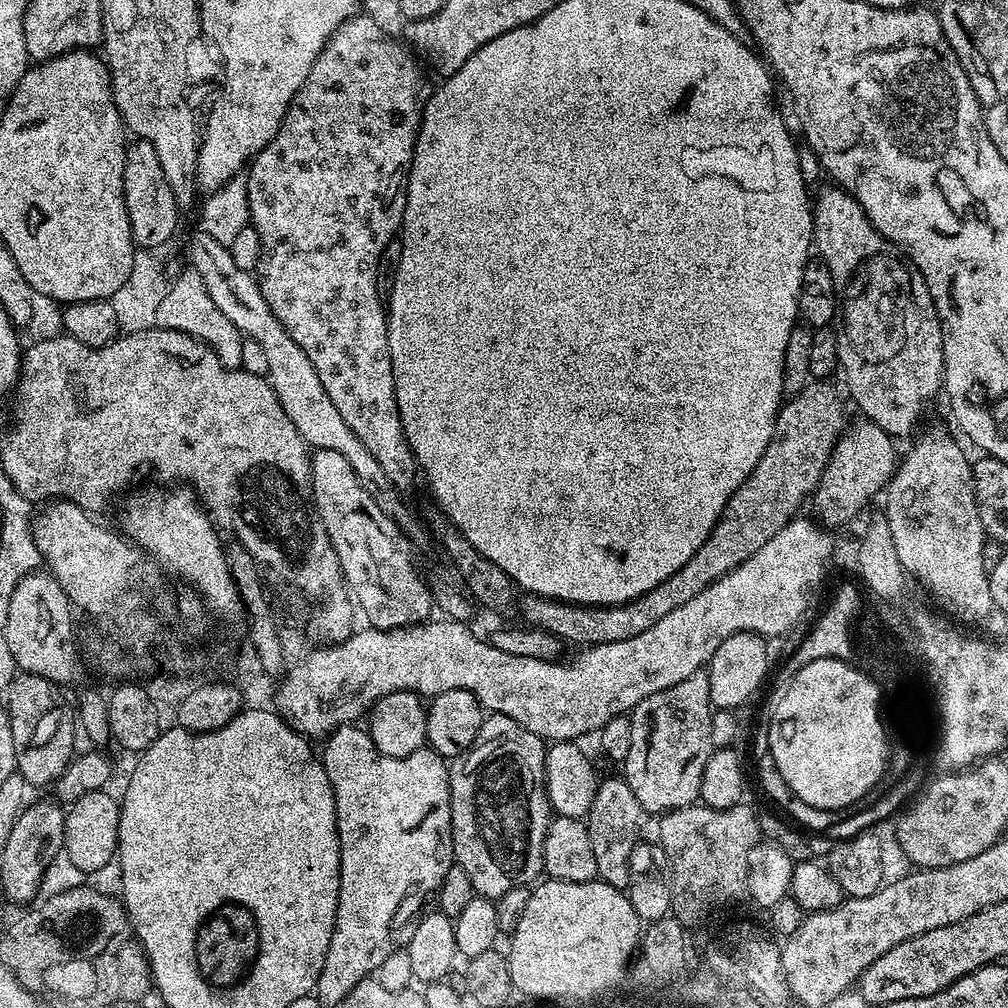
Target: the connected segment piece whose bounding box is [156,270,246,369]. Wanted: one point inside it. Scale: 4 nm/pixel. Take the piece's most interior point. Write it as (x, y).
(187, 307)

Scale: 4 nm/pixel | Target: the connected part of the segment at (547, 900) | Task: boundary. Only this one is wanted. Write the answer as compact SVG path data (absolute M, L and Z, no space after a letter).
M551 878L545 879L545 881L545 884L537 883L532 888L530 902L526 902L526 911L522 913L522 918L518 918L518 926L510 934L512 945L509 946L508 950L506 949L506 957L513 989L519 994L521 992L524 996L533 996L536 1000L580 1000L580 1002L588 1001L592 992L597 992L600 988L607 987L612 990L612 980L621 983L628 972L628 959L631 958L632 951L635 953L641 943L642 921L639 916L636 916L629 897L621 889L610 886L606 881L599 878L586 882L566 882Z

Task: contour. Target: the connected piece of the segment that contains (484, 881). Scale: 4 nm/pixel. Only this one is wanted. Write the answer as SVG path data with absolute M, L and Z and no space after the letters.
M494 712L485 715L475 744L451 761L448 785L452 799L452 854L459 868L466 870L477 896L494 902L506 890L531 885L535 876L544 872L542 846L548 824L554 819L544 789L545 751L545 741L540 737L514 722L514 718Z

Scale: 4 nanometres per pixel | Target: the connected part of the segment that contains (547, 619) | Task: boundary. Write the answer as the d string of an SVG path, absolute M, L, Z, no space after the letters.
M810 382L797 396L791 397L781 407L780 413L776 416L772 440L766 446L762 458L758 458L758 466L754 466L746 482L742 482L742 486L738 486L738 490L728 499L714 530L710 530L706 542L698 546L694 558L690 558L690 562L686 562L682 570L674 570L674 574L670 574L666 582L625 604L571 604L565 600L551 600L545 596L528 594L523 597L525 600L521 604L519 601L518 604L518 612L520 608L521 614L524 615L523 623L546 630L549 636L559 638L565 645L591 646L626 642L626 638L638 638L638 634L650 630L650 626L666 618L670 610L678 610L678 606L690 602L690 598L698 598L702 590L718 582L727 572L733 572L742 562L746 562L746 558L758 554L758 550L762 550L762 546L766 546L766 542L770 542L770 538L774 538L774 534L778 534L778 530L782 530L782 526L786 526L799 513L796 511L803 506L804 499L807 501L816 491L827 460L846 429L844 404L840 401L840 392L834 385L828 383L832 382Z

